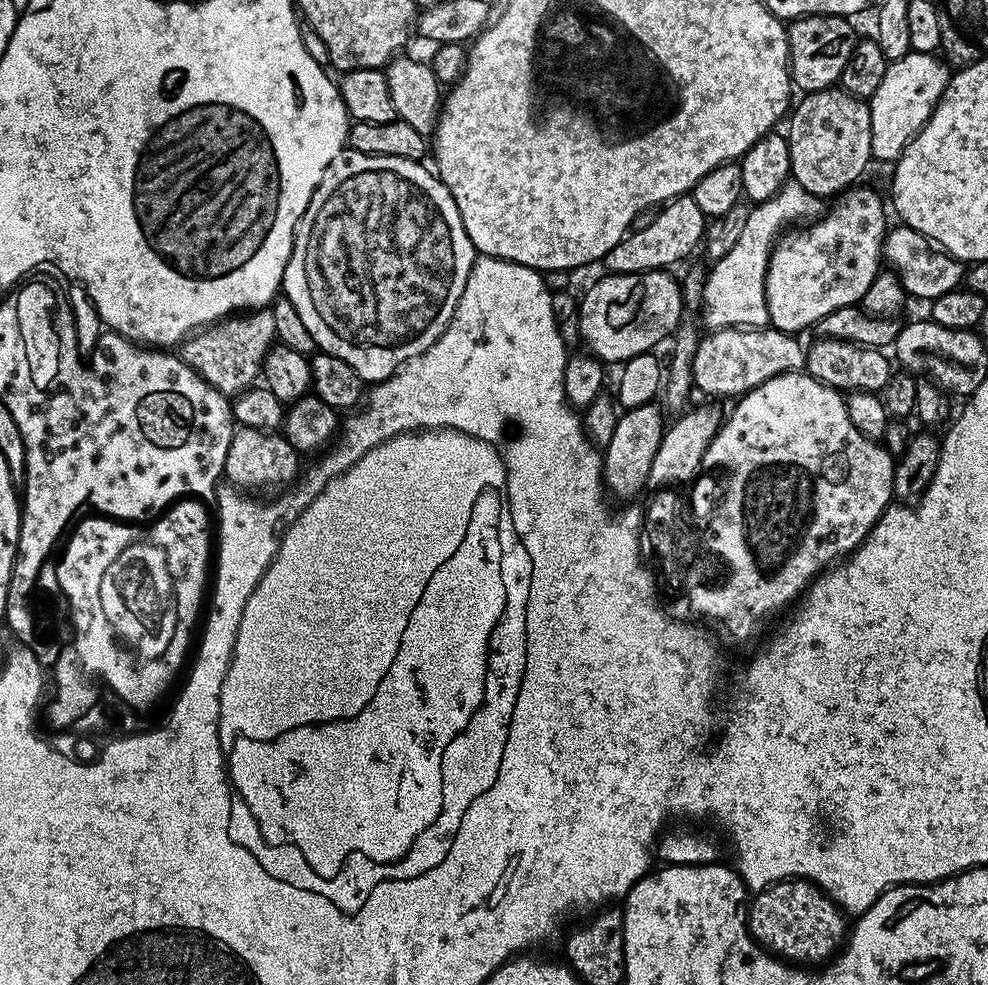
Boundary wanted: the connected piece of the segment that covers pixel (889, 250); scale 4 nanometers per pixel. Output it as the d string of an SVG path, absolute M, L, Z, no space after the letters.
M903 226L895 227L887 229L882 260L891 271L895 272L909 297L917 296L920 300L931 302L965 283L965 261L955 260L918 230Z

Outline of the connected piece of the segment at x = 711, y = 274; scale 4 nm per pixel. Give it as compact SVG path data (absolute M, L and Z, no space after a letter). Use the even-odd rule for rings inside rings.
M791 178L785 180L783 186L770 199L759 201L751 207L741 237L734 242L725 258L715 261L707 271L700 315L703 327L711 331L731 327L765 327L768 324L765 272L776 237L781 229L792 225L790 223L804 219L811 222L819 219L825 210L826 206L821 197L810 194Z

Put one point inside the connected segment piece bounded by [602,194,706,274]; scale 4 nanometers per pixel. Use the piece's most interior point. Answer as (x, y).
(676, 231)

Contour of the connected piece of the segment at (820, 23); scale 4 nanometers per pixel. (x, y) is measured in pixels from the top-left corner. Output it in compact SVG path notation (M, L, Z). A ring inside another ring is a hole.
M800 16L787 25L788 70L792 73L793 85L801 93L830 88L839 81L858 43L852 23L851 19L842 16Z

